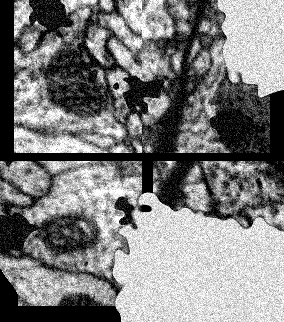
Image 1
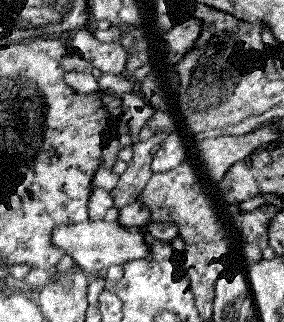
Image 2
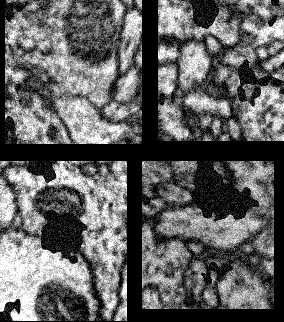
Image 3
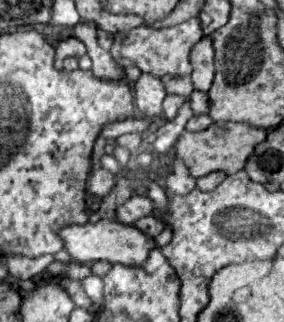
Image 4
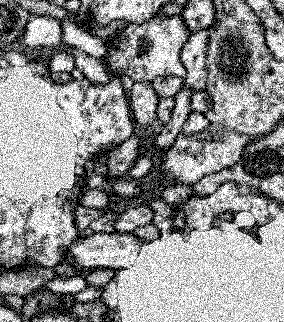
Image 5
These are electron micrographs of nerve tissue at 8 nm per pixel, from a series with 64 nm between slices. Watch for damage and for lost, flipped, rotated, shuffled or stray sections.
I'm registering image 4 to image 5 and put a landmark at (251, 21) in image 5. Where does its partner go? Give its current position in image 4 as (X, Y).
(259, 14)

